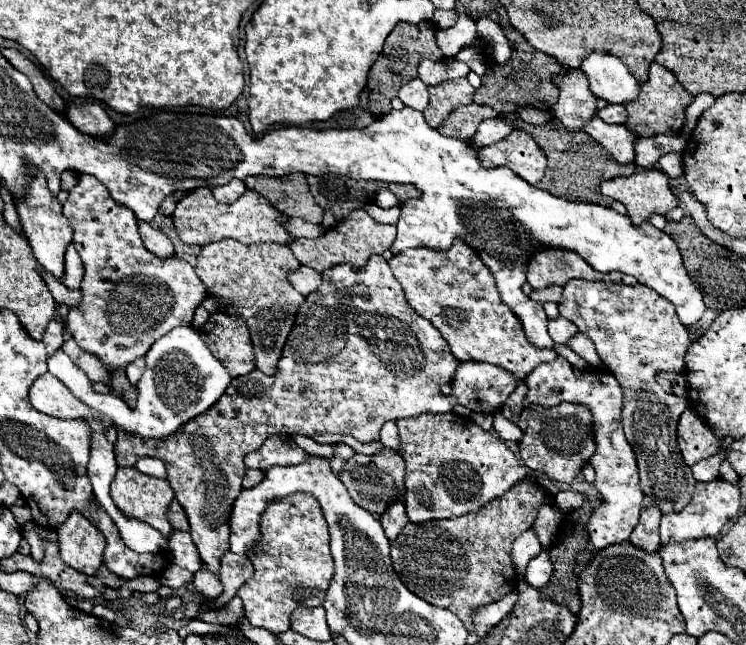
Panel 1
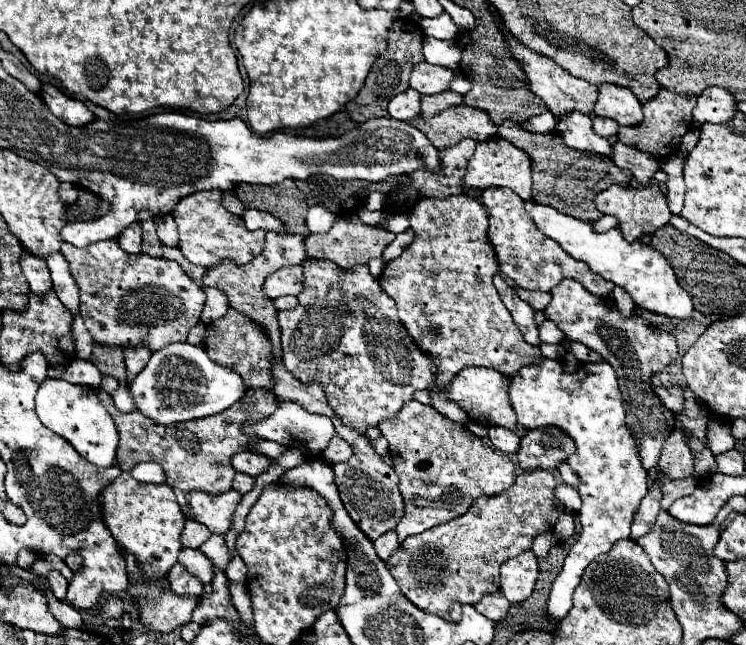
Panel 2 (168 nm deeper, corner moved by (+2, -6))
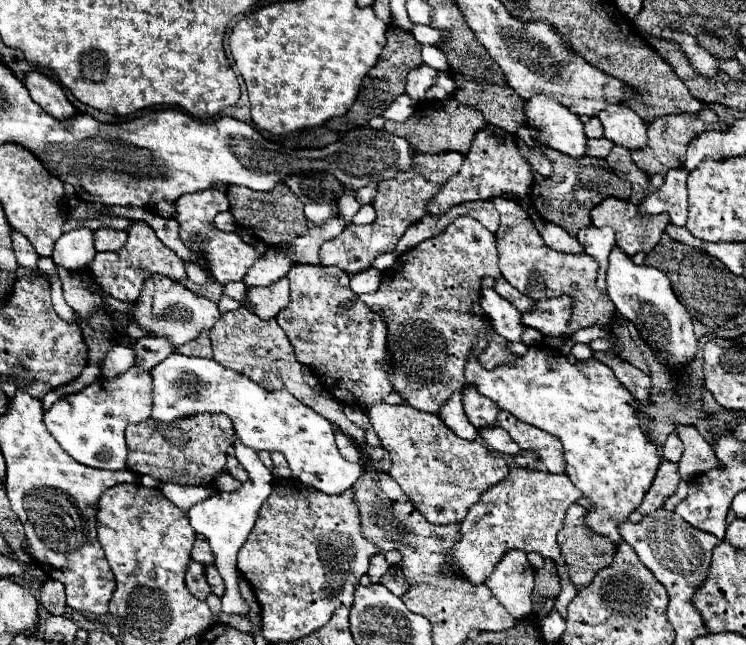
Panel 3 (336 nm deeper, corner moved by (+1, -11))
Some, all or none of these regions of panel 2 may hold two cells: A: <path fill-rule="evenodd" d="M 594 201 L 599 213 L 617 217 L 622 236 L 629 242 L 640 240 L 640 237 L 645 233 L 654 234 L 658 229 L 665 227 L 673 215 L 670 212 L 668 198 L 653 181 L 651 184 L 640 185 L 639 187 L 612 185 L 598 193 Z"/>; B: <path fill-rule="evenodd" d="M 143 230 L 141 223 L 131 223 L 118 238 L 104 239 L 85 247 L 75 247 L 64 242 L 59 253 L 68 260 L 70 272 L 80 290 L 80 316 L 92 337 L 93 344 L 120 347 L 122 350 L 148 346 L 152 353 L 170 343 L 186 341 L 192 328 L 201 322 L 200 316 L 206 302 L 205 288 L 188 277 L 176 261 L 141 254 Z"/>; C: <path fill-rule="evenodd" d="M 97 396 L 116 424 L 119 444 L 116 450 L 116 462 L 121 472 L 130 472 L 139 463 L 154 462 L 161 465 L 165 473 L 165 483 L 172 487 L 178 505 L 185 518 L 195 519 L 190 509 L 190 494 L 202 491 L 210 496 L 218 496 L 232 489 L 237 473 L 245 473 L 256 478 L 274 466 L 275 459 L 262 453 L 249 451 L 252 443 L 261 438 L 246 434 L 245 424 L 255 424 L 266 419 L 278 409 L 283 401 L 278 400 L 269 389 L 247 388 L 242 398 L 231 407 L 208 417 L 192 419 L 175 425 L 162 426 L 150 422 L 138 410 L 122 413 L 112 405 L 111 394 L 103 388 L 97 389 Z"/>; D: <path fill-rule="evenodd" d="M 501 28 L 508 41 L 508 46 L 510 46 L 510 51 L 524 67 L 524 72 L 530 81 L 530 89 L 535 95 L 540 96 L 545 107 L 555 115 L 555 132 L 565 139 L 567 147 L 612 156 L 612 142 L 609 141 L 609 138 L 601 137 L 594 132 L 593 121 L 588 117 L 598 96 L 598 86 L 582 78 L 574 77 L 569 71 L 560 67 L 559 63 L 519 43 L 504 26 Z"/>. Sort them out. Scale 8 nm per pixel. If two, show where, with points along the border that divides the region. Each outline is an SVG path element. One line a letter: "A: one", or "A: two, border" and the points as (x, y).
A: one
B: two, border (118, 238), (117, 242), (126, 251), (140, 254)
C: two, border (247, 450), (238, 452), (230, 459), (231, 465), (237, 471)
D: two, border (587, 116), (582, 112), (573, 111), (561, 117), (556, 117)

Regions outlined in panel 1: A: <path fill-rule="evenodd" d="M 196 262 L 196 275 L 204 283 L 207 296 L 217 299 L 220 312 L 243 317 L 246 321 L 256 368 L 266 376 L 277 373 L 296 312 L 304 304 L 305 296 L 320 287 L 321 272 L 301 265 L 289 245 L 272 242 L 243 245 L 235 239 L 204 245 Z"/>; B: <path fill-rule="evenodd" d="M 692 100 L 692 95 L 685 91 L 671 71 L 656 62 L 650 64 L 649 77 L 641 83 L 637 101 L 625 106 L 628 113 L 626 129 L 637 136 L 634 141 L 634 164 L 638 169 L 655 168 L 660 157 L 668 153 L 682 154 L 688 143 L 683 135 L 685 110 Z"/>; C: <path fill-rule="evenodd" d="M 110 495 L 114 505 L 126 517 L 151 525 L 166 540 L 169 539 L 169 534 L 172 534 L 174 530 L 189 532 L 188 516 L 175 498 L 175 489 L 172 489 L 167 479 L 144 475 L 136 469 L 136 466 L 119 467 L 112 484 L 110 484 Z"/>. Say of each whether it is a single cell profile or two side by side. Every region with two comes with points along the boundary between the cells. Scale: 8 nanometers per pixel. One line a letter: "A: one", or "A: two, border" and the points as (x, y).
A: two, border (300, 266), (292, 270), (286, 277), (304, 296)
B: two, border (682, 135), (660, 133), (653, 136), (637, 137)
C: two, border (174, 497), (167, 511), (167, 518), (174, 529)

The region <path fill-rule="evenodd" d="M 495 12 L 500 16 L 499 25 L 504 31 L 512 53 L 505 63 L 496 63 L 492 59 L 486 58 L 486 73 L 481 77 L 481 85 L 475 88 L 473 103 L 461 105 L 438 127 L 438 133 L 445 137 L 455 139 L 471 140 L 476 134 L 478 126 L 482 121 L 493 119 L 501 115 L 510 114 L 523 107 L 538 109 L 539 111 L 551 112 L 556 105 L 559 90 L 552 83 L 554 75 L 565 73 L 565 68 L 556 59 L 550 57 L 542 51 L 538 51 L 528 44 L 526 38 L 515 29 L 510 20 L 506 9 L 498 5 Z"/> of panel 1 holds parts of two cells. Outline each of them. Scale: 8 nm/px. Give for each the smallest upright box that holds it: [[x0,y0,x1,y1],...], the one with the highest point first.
[[473,5,565,116],[437,102,499,140]]

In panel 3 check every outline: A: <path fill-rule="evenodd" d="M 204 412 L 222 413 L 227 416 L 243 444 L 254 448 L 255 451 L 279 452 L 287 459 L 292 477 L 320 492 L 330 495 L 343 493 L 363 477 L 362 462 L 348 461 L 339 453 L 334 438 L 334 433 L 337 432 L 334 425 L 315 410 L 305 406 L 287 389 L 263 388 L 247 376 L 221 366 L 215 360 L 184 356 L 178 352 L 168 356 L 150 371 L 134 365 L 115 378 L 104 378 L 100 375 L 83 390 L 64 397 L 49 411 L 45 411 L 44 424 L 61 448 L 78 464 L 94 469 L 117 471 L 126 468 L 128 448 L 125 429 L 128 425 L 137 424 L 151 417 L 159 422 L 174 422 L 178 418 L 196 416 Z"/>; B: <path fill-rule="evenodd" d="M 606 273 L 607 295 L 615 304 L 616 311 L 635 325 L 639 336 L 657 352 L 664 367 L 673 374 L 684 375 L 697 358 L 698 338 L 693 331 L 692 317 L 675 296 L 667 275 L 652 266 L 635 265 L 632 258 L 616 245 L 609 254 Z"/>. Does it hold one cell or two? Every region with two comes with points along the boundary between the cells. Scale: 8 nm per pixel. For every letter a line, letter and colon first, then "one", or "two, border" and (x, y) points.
A: two, border (150, 370), (153, 388), (152, 416)
B: one

